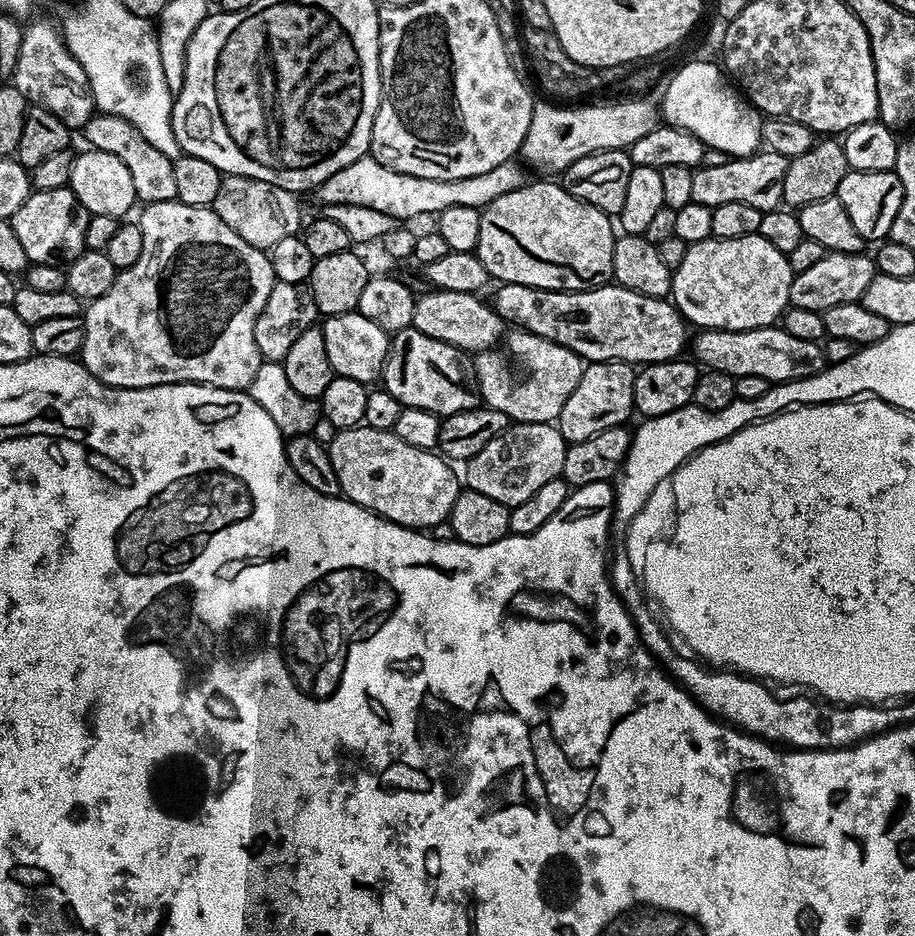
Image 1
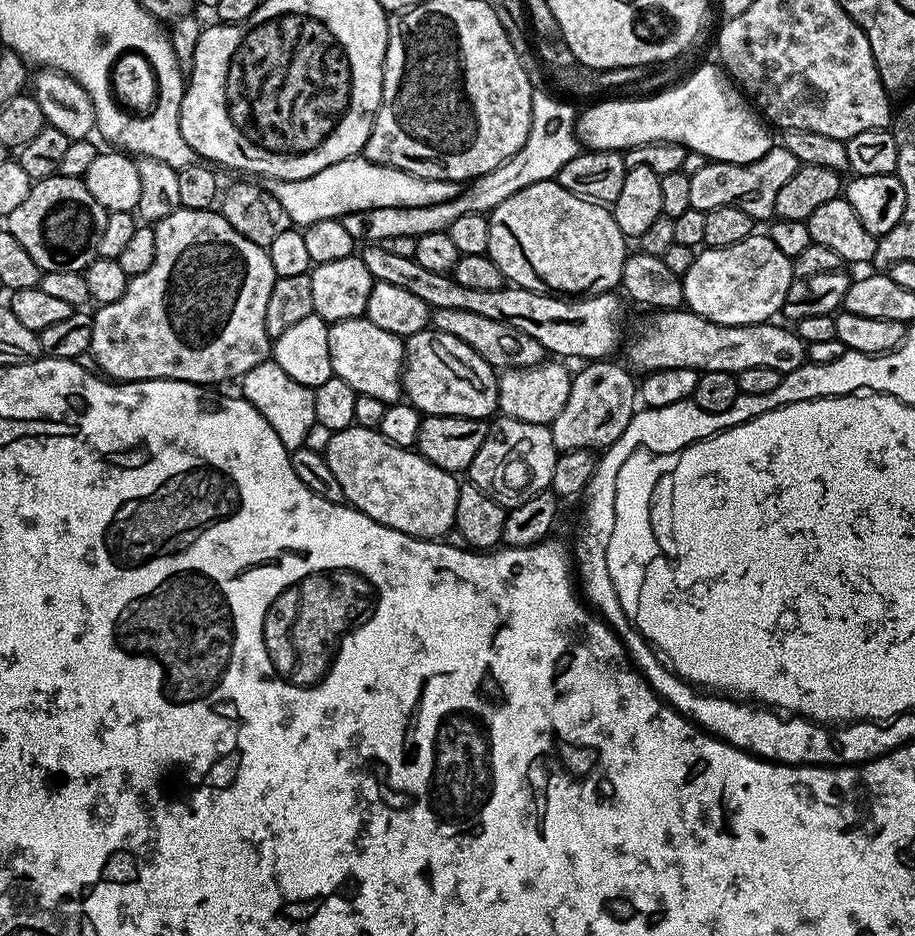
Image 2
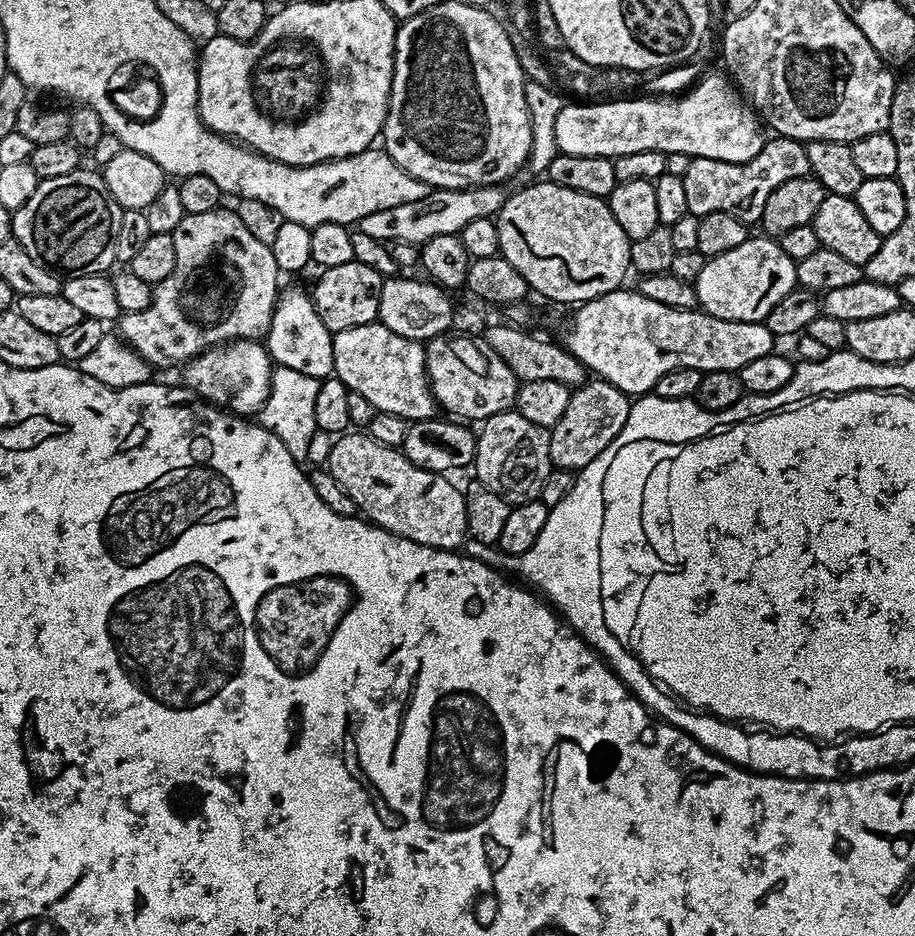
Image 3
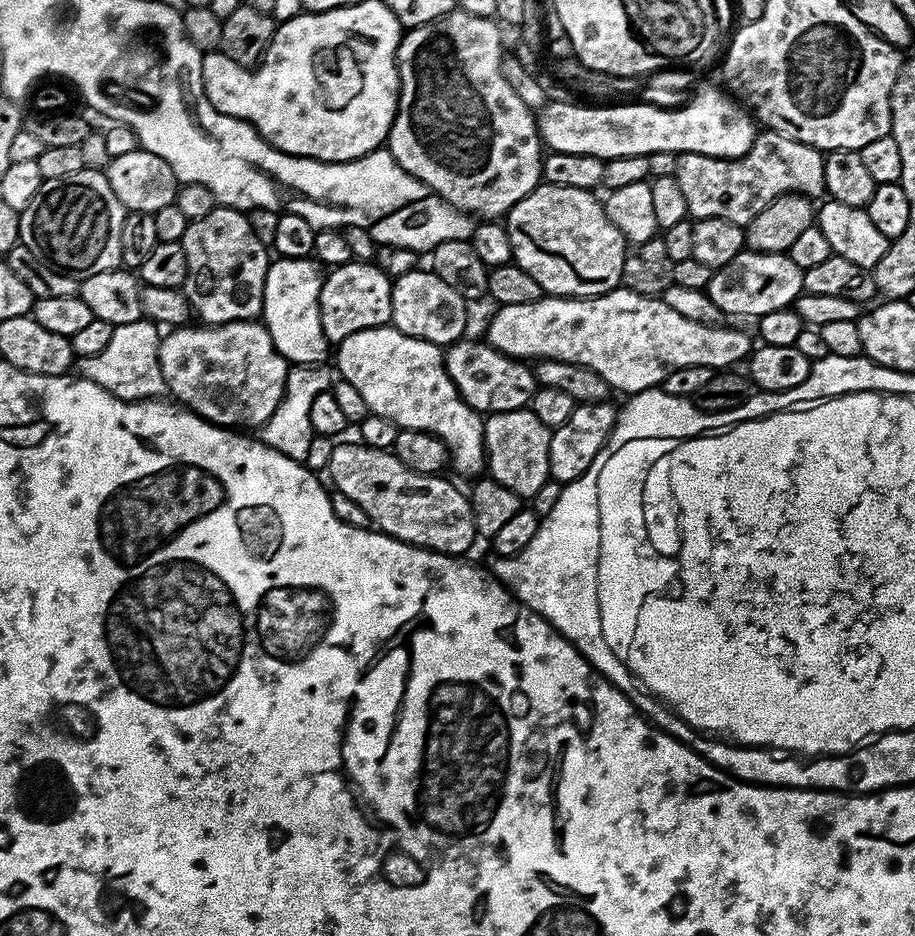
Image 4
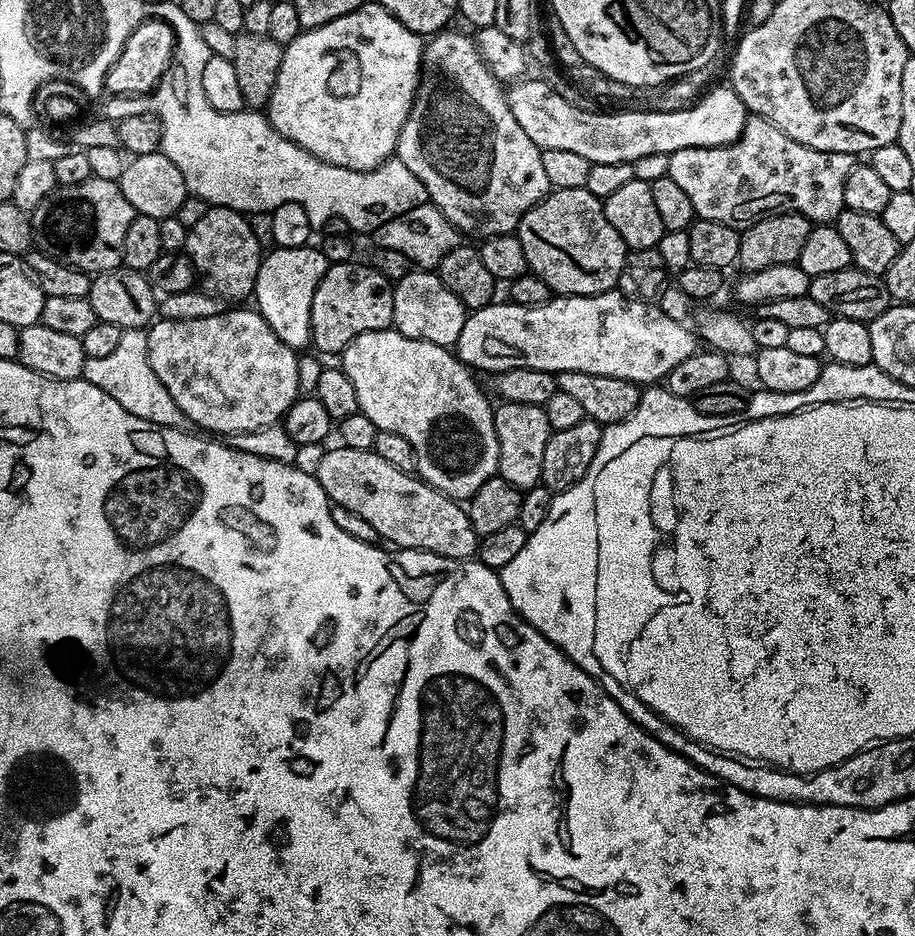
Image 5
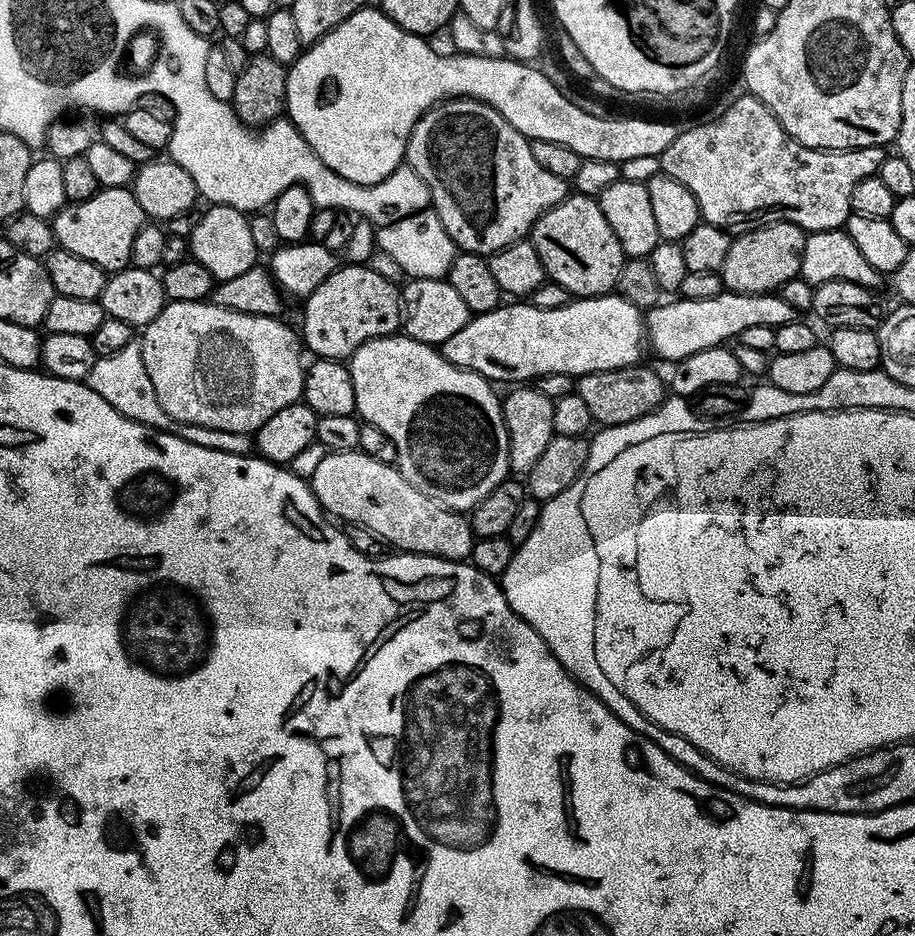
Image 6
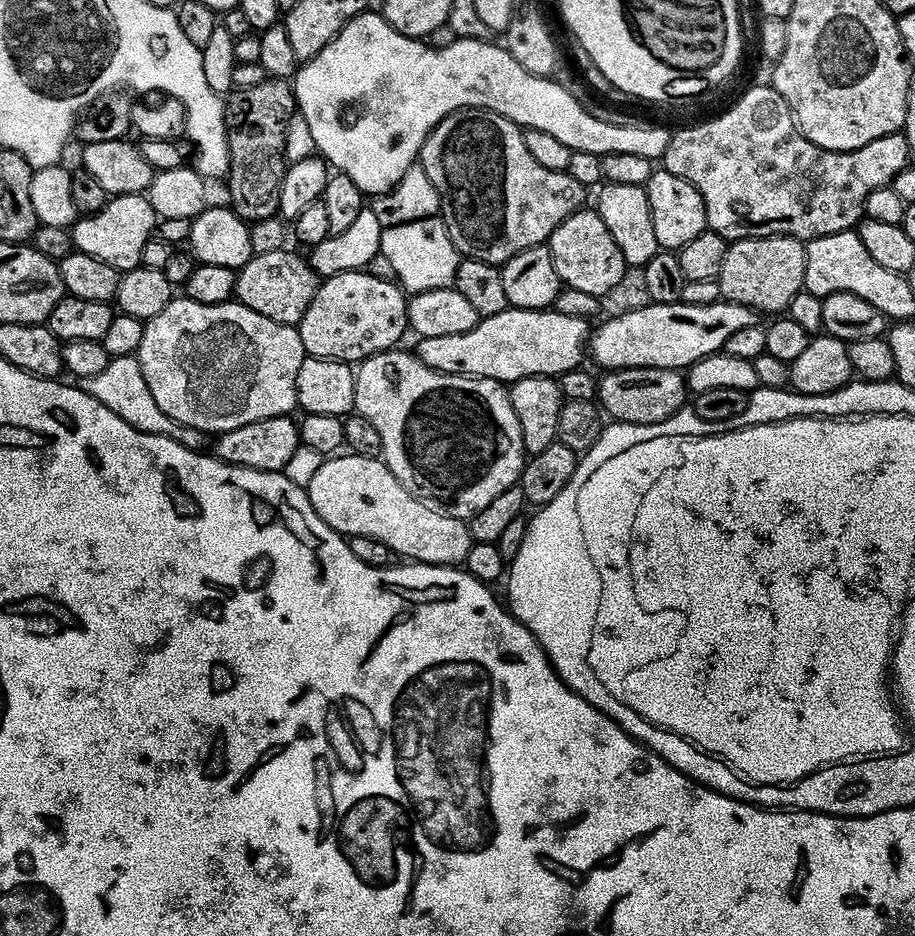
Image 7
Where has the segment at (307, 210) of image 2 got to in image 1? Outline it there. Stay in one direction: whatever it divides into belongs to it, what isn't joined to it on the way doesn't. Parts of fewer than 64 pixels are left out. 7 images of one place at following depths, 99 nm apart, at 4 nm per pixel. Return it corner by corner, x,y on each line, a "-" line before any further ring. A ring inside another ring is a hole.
365,158
355,160
350,166
338,170
338,174
326,178
326,182
320,184
318,195
321,205
370,206
370,210
378,210
391,216
393,221
412,222
408,220
414,219
415,216
431,217
450,206
474,206
483,210
487,204
494,202
494,198
502,198
502,194
510,194
529,183
530,176
527,174
529,175
523,163
510,159
502,162
502,166
494,166
494,170
486,170
486,174
478,174
474,178
431,180
414,178
410,174
398,174
376,160

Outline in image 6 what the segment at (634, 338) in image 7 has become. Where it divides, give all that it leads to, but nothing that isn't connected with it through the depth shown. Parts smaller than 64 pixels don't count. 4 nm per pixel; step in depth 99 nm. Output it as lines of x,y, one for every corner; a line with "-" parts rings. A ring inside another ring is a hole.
719,292
714,298
705,300
686,300
683,298
672,298
667,302
661,302
655,308
649,308
646,312
646,340
652,348
667,362
675,362
686,358
690,354
698,354
698,350
707,348
719,348
725,342
735,341
749,326
770,326
778,329
786,322
794,319
794,309
778,294
765,294
762,296
751,296
741,292

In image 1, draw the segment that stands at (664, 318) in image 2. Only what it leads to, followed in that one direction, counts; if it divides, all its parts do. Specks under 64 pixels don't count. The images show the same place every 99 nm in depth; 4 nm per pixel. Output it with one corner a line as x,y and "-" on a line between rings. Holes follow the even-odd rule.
783,326
751,328
745,332
725,332
723,328
709,328
697,331
694,344
695,340
695,359
705,369
725,372
735,377
758,374
770,382
783,382
813,376
826,367
824,350
819,343
802,342
802,338
794,338
794,334
790,334

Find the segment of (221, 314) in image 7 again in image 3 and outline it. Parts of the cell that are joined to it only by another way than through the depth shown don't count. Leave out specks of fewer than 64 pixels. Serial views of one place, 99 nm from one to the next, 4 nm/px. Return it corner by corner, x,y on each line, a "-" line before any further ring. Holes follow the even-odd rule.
230,340
199,352
195,358
187,361
183,365
182,384
229,414
252,418
259,413
270,394
273,367
274,361
260,340

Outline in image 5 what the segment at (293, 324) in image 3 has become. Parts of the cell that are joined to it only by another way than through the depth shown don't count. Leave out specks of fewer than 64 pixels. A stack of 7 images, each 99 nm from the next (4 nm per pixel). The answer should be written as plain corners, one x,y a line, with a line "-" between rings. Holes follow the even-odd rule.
316,246
273,247
261,259
254,293
254,301
256,300
254,308
268,323
270,330
274,330
274,334
278,334
282,342
286,342
286,346
297,350
309,347
312,327
308,311
314,302
314,290
318,290
318,282
322,282
328,267
330,267
328,259

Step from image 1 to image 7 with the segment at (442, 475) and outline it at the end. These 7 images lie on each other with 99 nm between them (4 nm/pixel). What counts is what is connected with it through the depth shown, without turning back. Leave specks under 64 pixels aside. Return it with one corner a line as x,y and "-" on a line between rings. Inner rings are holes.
351,454
325,458
314,478
310,478
306,491
318,518
341,536
378,538
378,542
386,542
397,557
418,564
463,565
474,543
465,521
413,496
380,458

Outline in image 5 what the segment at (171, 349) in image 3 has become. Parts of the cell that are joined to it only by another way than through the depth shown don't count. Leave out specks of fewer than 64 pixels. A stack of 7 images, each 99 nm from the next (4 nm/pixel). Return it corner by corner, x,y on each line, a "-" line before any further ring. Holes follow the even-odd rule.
209,207
208,213
188,229
186,251
196,267
203,291
221,296
226,302
240,302
243,296
251,297
255,293
262,249
245,213
235,212
233,208

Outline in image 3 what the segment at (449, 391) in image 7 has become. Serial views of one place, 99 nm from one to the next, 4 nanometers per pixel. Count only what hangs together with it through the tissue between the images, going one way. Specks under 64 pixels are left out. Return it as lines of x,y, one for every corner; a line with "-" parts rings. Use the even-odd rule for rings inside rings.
377,322
335,333
332,349
335,379
342,381
349,392
365,396
378,412
398,414
409,422
431,420
437,415
438,405
428,384
425,345
421,341
402,338

